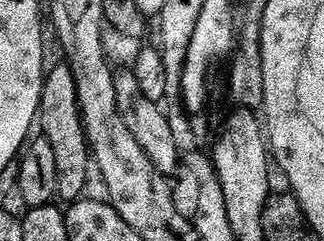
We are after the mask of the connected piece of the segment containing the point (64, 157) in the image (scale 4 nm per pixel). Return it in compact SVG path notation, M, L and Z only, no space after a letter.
M60 62L57 68L47 69L42 98L40 99L40 114L38 128L41 128L42 138L50 142L50 150L54 150L54 166L56 167L56 196L59 199L75 202L85 195L84 187L88 184L88 164L90 168L90 145L84 130L84 117L78 102L78 86L74 82L74 74L67 63Z

